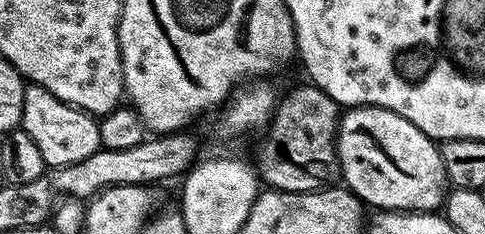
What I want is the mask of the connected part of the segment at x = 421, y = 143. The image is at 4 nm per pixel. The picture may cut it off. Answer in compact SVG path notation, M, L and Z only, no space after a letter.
M361 106L349 109L340 120L340 132L336 136L336 151L340 157L340 172L343 185L351 190L364 203L365 207L376 212L391 212L394 214L435 214L443 211L444 204L447 202L450 193L450 183L446 172L446 164L440 155L440 146L433 139L427 138L417 126L410 124L410 120L406 120L389 110L380 110L377 106Z

